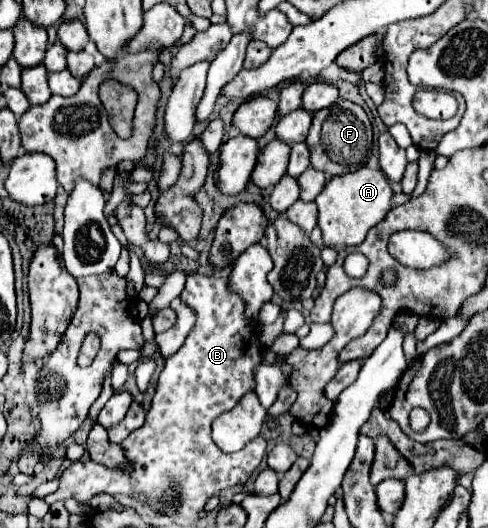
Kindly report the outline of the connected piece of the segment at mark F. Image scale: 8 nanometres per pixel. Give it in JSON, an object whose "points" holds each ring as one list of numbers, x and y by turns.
{"points":[[337,102,325,110,319,110,313,116,313,124,309,136,305,140,311,152,311,166,331,176,341,176,347,172,355,172,365,166,371,144,373,144,373,130,367,114,361,106,353,102]]}

